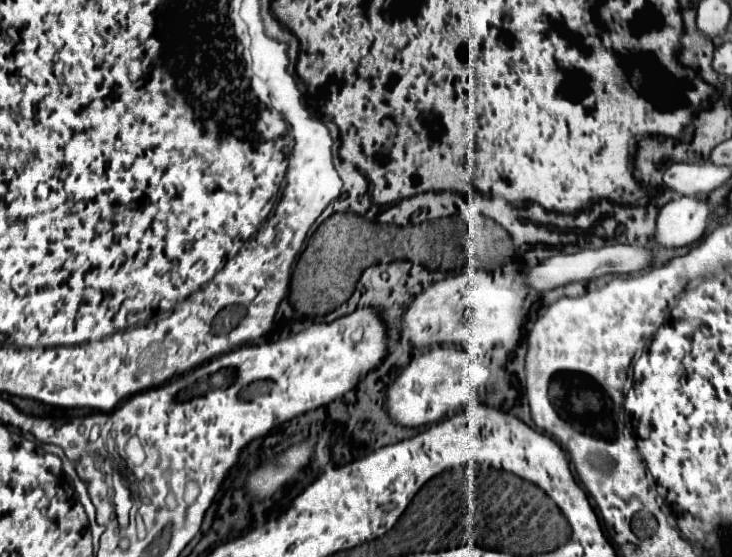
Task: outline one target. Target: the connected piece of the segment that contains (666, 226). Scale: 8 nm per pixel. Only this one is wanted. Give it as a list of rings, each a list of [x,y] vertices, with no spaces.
[[[695,197],[671,199],[659,211],[653,241],[667,249],[691,245],[705,233],[709,213],[709,205]]]

